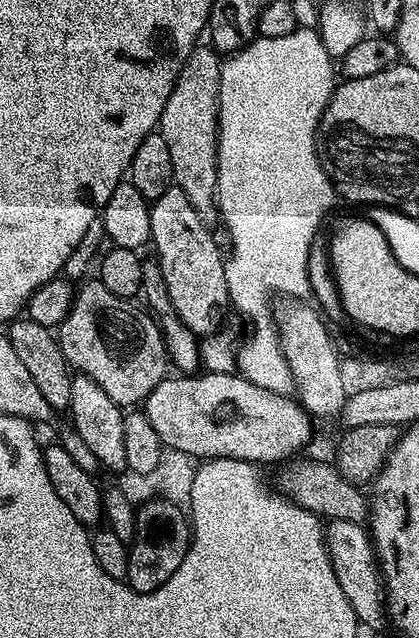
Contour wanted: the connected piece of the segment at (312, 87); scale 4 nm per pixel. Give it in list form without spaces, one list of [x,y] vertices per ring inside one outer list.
[[[298,28],[295,32],[291,32],[287,36],[275,36],[274,38],[262,38],[260,36],[254,37],[253,41],[249,43],[249,45],[243,47],[241,50],[238,50],[236,54],[228,55],[222,61],[221,64],[221,79],[219,80],[219,112],[217,113],[217,209],[216,213],[219,215],[221,214],[221,222],[225,225],[225,230],[229,233],[229,242],[233,245],[233,255],[228,255],[226,264],[225,264],[225,275],[227,276],[227,288],[229,289],[229,300],[232,304],[232,307],[235,310],[238,310],[241,314],[246,314],[249,317],[249,322],[253,325],[253,335],[250,336],[249,339],[246,340],[245,343],[240,343],[238,352],[237,352],[237,370],[239,371],[242,378],[246,378],[247,380],[251,380],[251,384],[255,384],[259,388],[265,388],[267,390],[275,390],[278,392],[289,392],[294,389],[293,384],[293,373],[291,372],[291,368],[287,364],[287,360],[283,356],[283,352],[281,351],[281,339],[277,337],[277,328],[273,321],[273,316],[271,313],[271,302],[269,306],[269,297],[272,294],[281,294],[277,296],[284,296],[286,299],[289,300],[301,300],[306,297],[305,293],[309,290],[309,253],[313,250],[313,237],[317,234],[317,229],[321,226],[321,221],[325,218],[325,213],[328,212],[329,209],[333,206],[333,198],[335,199],[335,191],[333,188],[333,183],[330,182],[329,177],[325,174],[325,169],[321,166],[321,160],[317,152],[317,123],[321,121],[321,114],[327,108],[327,104],[331,100],[331,96],[333,95],[335,89],[335,81],[333,82],[333,68],[335,72],[335,60],[329,55],[327,52],[327,48],[323,44],[323,40],[321,39],[320,33],[316,29],[313,30],[305,30],[305,28]]]

